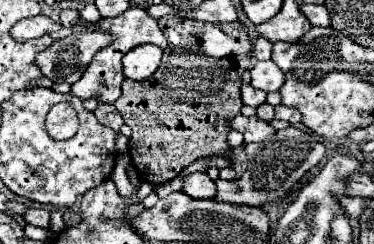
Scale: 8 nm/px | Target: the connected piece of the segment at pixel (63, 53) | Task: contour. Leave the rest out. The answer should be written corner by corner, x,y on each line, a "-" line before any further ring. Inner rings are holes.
75,31
41,51
37,55
37,67
55,83
75,83
93,55
111,43
113,37
107,31

